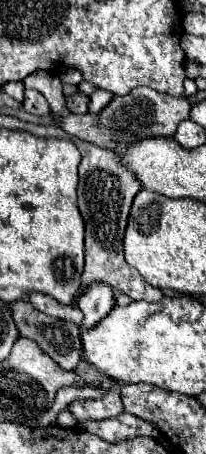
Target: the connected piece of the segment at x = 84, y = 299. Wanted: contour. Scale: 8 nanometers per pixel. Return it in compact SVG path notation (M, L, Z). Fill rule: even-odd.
M93 282L89 288L85 288L77 298L77 306L81 306L81 312L85 314L83 328L93 328L103 314L109 314L113 304L115 290L111 290L111 286L105 282Z

